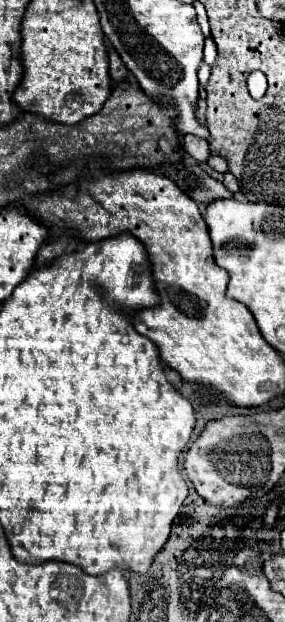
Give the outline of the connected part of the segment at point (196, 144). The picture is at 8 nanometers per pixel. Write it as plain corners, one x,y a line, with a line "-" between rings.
186,135
182,141
182,147
186,149
186,153
190,153
198,163
208,159
208,141
200,139
196,135

